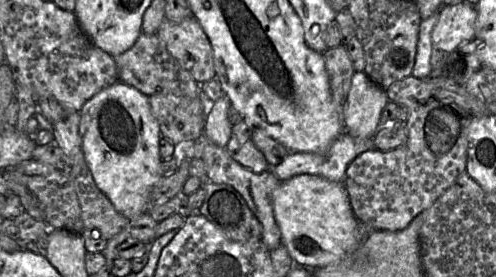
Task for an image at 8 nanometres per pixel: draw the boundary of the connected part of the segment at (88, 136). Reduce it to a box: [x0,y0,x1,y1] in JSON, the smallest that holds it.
[80,80,161,220]

